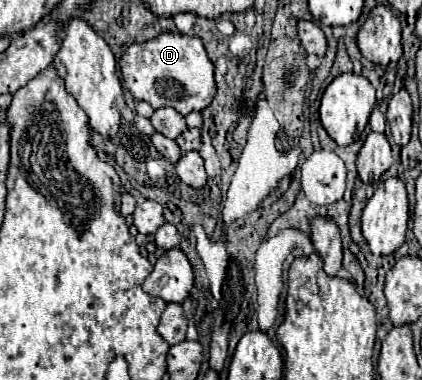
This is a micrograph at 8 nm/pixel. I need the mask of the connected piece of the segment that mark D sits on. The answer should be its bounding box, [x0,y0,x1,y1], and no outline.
[119,32,215,116]

